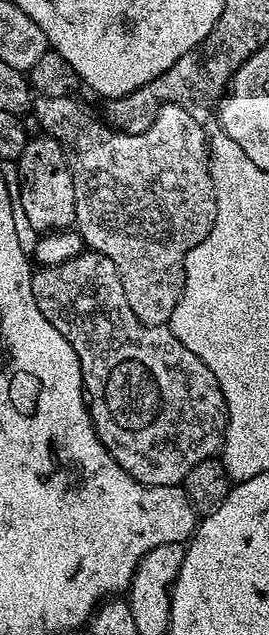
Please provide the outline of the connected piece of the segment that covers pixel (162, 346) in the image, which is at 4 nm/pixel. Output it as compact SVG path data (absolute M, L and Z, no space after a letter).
M90 249L61 264L33 271L35 304L63 332L75 356L79 356L89 415L107 452L136 482L144 486L175 486L184 481L195 464L220 455L225 444L225 397L211 368L195 352L183 348L168 325L148 326L131 312L131 304L115 296L117 283L119 272L115 264L105 254Z

